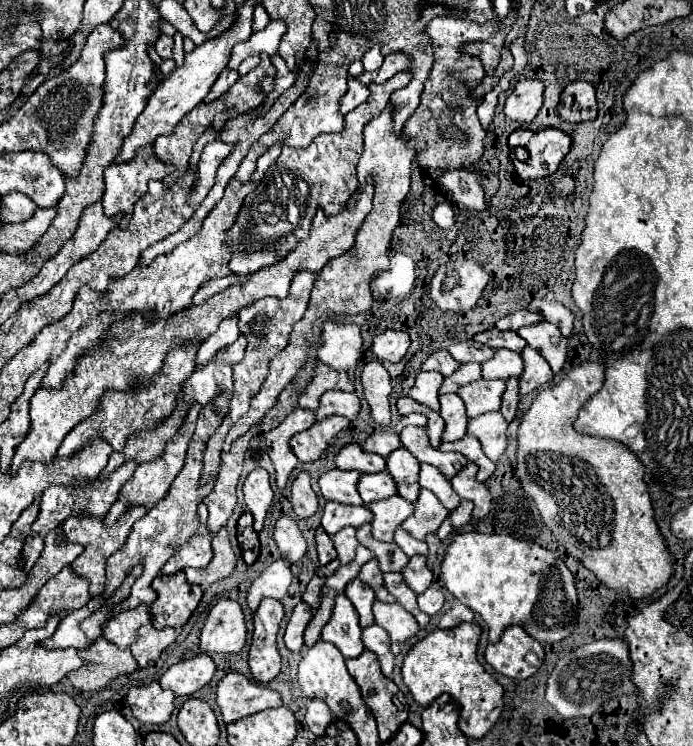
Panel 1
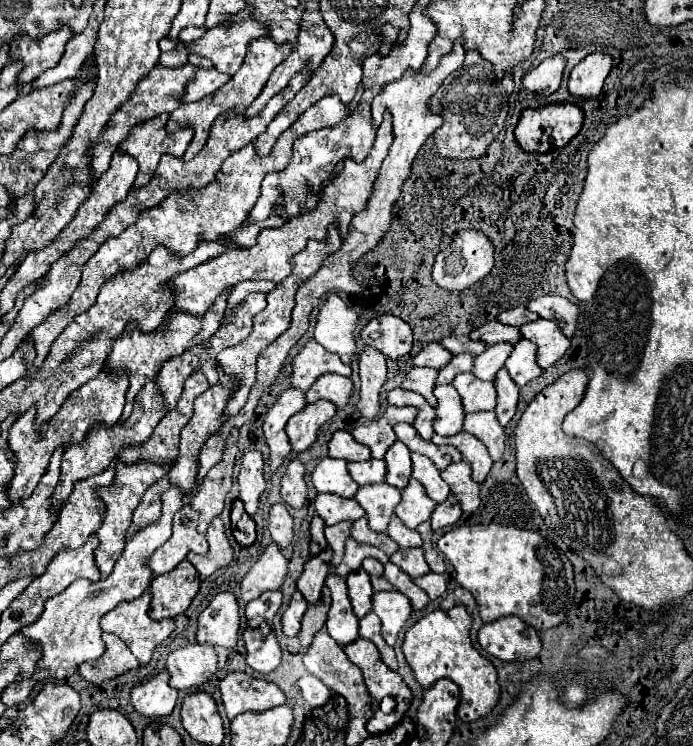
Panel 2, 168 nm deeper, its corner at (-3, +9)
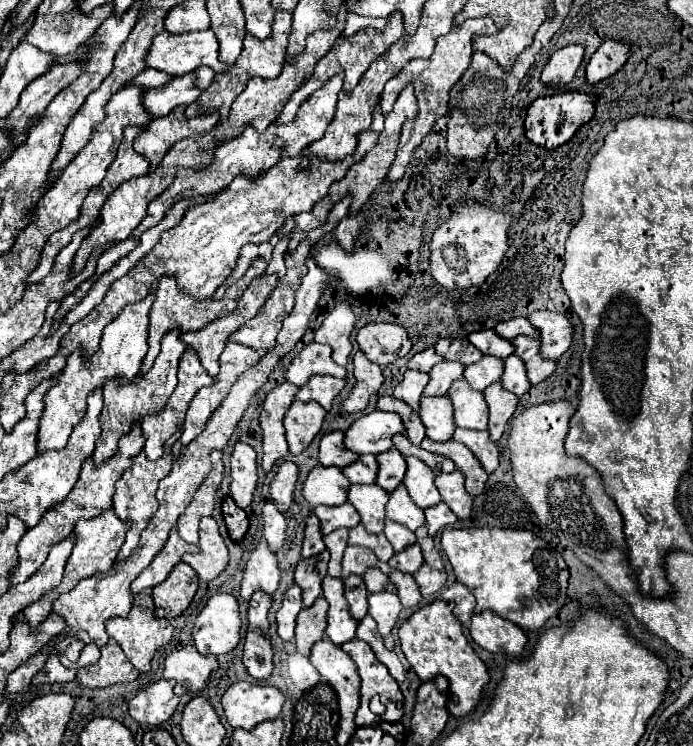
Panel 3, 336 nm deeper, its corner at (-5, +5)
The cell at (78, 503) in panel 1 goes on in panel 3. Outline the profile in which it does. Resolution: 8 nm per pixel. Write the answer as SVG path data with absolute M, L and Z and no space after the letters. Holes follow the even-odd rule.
M170 329L170 333L166 333L166 337L162 337L160 345L162 345L162 349L148 373L138 373L138 377L134 381L124 381L122 385L118 385L118 381L108 381L104 385L104 407L100 413L102 433L100 433L100 439L96 441L96 449L92 455L94 465L102 465L102 461L110 459L116 453L118 439L130 431L134 421L140 421L148 413L162 411L166 401L170 399L170 395L176 387L178 361L180 361L182 351L186 349L186 343L180 339L180 329Z

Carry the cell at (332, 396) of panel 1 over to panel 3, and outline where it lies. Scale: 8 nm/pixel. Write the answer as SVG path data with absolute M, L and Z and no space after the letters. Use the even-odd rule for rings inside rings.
M314 375L306 385L302 385L296 393L296 401L316 401L324 409L332 407L332 399L342 391L344 379L336 379L330 375Z

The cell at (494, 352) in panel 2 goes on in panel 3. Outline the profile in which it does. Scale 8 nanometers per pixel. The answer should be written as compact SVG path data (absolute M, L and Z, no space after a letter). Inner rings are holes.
M484 355L478 363L464 367L464 379L468 381L468 385L474 391L484 391L488 385L500 381L502 365L504 365L504 361L500 361L498 357Z

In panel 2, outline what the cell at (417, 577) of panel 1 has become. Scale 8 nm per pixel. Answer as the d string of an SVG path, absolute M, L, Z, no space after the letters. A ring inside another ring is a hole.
M410 547L410 549L400 549L394 555L390 555L390 561L398 565L402 571L406 571L412 579L418 579L426 573L430 573L430 567L424 559L422 547Z

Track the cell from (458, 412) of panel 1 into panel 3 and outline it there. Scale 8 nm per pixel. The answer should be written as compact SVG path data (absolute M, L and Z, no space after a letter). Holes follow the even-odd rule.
M422 397L418 415L432 441L444 443L452 437L456 425L452 421L452 403L448 397Z

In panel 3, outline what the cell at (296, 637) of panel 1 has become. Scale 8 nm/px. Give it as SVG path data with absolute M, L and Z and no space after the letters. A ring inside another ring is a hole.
M292 585L286 593L284 593L284 601L282 607L276 613L276 621L278 621L278 635L282 641L290 641L294 637L294 627L296 627L296 617L302 611L302 595L298 585Z

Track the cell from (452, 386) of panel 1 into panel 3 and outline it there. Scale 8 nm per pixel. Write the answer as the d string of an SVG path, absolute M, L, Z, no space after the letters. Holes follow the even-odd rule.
M442 361L442 363L434 365L430 369L430 373L428 373L430 381L428 381L426 389L424 389L424 395L428 395L428 397L446 395L452 381L462 379L462 371L464 371L464 367L458 361Z

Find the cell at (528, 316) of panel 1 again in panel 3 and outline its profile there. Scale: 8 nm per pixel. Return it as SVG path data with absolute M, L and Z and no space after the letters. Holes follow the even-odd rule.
M514 317L510 321L502 321L494 327L494 331L502 337L502 339L514 339L518 335L528 335L538 339L538 331L530 325L530 321L526 317Z

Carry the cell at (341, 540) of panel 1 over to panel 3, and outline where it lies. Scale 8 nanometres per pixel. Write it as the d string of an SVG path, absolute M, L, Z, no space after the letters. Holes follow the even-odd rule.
M336 529L328 535L324 535L324 543L326 543L326 549L330 551L328 575L330 577L340 577L340 561L342 561L342 553L346 549L346 543L348 543L348 531L346 529Z

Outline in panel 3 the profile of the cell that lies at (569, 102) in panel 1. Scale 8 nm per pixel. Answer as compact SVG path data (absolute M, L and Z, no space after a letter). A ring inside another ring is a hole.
M606 39L596 53L592 55L588 67L586 67L586 79L588 83L598 83L610 75L614 75L630 57L630 47L626 43L614 43L612 39Z

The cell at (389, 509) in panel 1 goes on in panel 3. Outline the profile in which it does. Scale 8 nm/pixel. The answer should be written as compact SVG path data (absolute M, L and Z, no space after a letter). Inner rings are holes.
M376 483L352 485L348 491L348 503L356 507L356 511L360 513L360 523L370 533L382 533L386 501L388 501L388 493Z

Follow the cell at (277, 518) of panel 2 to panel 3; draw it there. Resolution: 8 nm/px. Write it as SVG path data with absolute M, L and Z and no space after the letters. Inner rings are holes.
M274 503L264 505L262 523L264 523L264 539L270 547L270 551L280 549L284 543L284 537L286 537L286 519Z

